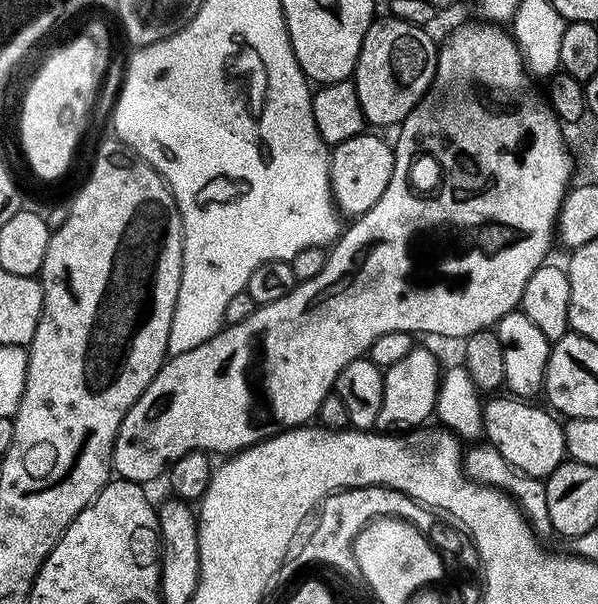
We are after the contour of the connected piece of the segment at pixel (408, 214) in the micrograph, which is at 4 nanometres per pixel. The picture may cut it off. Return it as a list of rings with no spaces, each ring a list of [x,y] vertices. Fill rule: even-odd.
[[[478,22],[479,24],[463,24],[447,41],[442,41],[439,48],[439,57],[437,58],[437,70],[435,71],[435,80],[429,86],[429,90],[421,98],[418,106],[403,119],[402,124],[398,125],[397,132],[399,137],[393,140],[395,149],[395,161],[393,162],[393,178],[389,178],[389,186],[385,186],[385,194],[381,194],[381,198],[377,198],[377,202],[373,202],[373,206],[364,216],[358,217],[354,222],[342,229],[341,235],[335,241],[333,247],[328,251],[325,267],[321,270],[321,274],[317,274],[317,278],[309,278],[308,280],[298,281],[295,289],[291,291],[285,298],[277,298],[277,302],[269,302],[268,304],[260,304],[256,307],[253,314],[249,314],[249,318],[245,318],[245,322],[237,322],[236,324],[227,324],[213,338],[209,338],[209,342],[201,342],[201,346],[193,346],[193,350],[185,350],[185,354],[177,354],[171,356],[164,363],[163,368],[155,375],[153,382],[149,382],[149,386],[141,394],[141,398],[137,398],[137,402],[129,410],[129,414],[125,414],[125,418],[119,427],[119,433],[115,439],[115,445],[111,451],[111,466],[114,475],[121,480],[131,480],[134,484],[146,485],[147,480],[155,480],[164,475],[173,462],[177,462],[177,458],[181,458],[190,452],[205,452],[208,454],[216,454],[215,452],[227,452],[223,454],[234,454],[242,452],[244,448],[252,448],[254,444],[260,444],[261,441],[267,440],[272,436],[272,430],[286,430],[289,428],[301,428],[310,425],[312,421],[319,415],[319,407],[324,402],[327,395],[333,392],[335,383],[337,382],[337,374],[341,374],[341,370],[345,370],[345,366],[349,366],[349,362],[366,357],[373,342],[377,342],[377,338],[381,338],[381,334],[393,334],[394,332],[409,332],[418,334],[418,332],[432,332],[435,336],[459,336],[458,338],[466,338],[473,335],[474,332],[488,331],[492,326],[498,325],[501,318],[505,318],[505,314],[516,311],[520,307],[523,299],[523,291],[525,290],[525,282],[529,282],[529,278],[533,278],[533,274],[548,259],[547,251],[551,248],[551,242],[556,239],[556,220],[558,212],[561,210],[562,200],[566,198],[569,191],[571,180],[571,156],[567,153],[567,144],[563,141],[564,125],[549,107],[548,101],[541,98],[541,92],[531,85],[532,77],[529,75],[524,65],[524,60],[516,44],[513,36],[508,32],[502,32],[500,25],[495,22]]]

